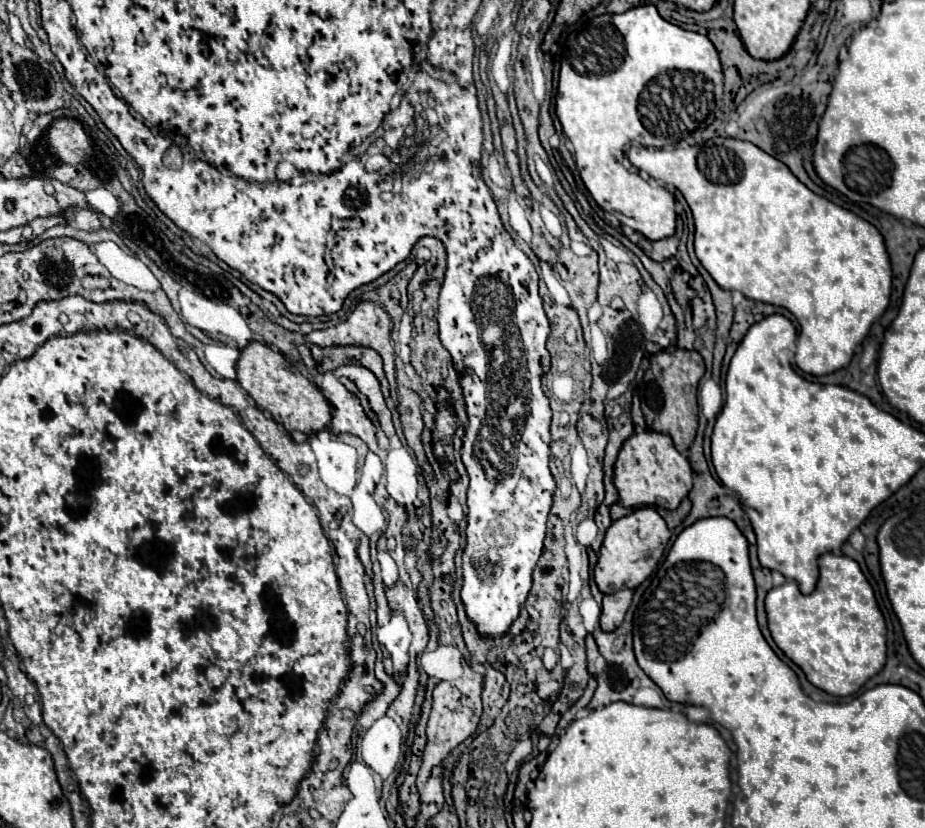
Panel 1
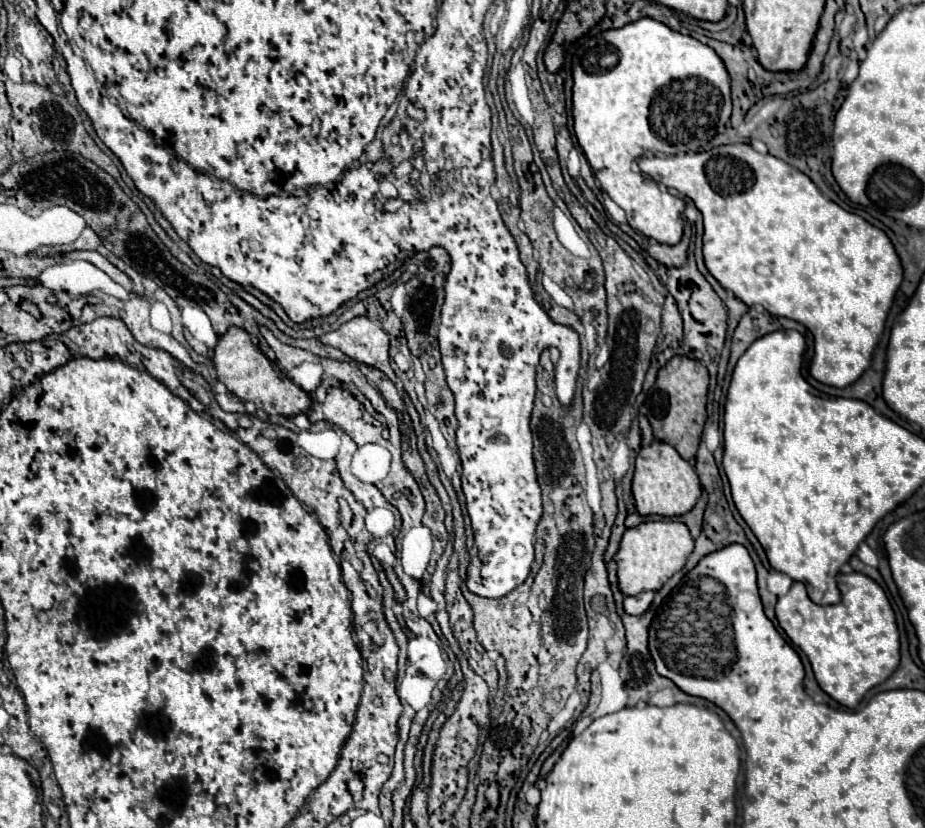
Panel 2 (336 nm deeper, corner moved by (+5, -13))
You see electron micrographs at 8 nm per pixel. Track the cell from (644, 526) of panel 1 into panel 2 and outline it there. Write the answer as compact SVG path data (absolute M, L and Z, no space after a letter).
M657 520L643 522L635 528L625 530L619 550L615 554L619 590L625 596L635 596L647 590L659 590L675 572L679 572L693 550L693 538L683 522L677 520Z

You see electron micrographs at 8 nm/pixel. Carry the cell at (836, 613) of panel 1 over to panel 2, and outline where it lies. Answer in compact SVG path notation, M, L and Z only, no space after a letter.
M851 572L851 574L839 574L837 586L841 592L841 602L833 606L817 606L809 600L805 586L801 582L795 582L791 590L783 598L779 598L775 606L775 616L783 632L789 636L789 640L807 654L815 672L815 680L821 686L821 690L827 692L839 704L847 708L855 708L859 700L873 686L885 682L895 672L899 664L899 630L889 600L877 582L873 582L871 578L859 572Z

